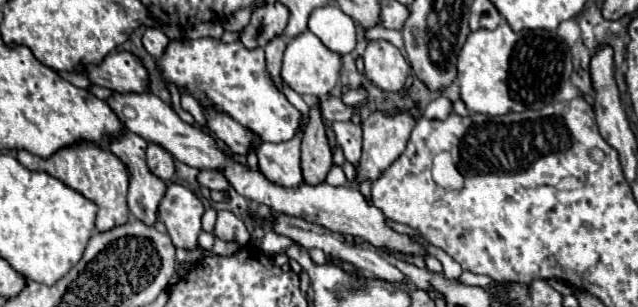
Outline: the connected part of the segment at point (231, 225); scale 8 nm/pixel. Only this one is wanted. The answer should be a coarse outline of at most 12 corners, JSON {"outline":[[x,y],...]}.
{"outline":[[227,210],[217,212],[215,236],[245,246],[245,222]]}

